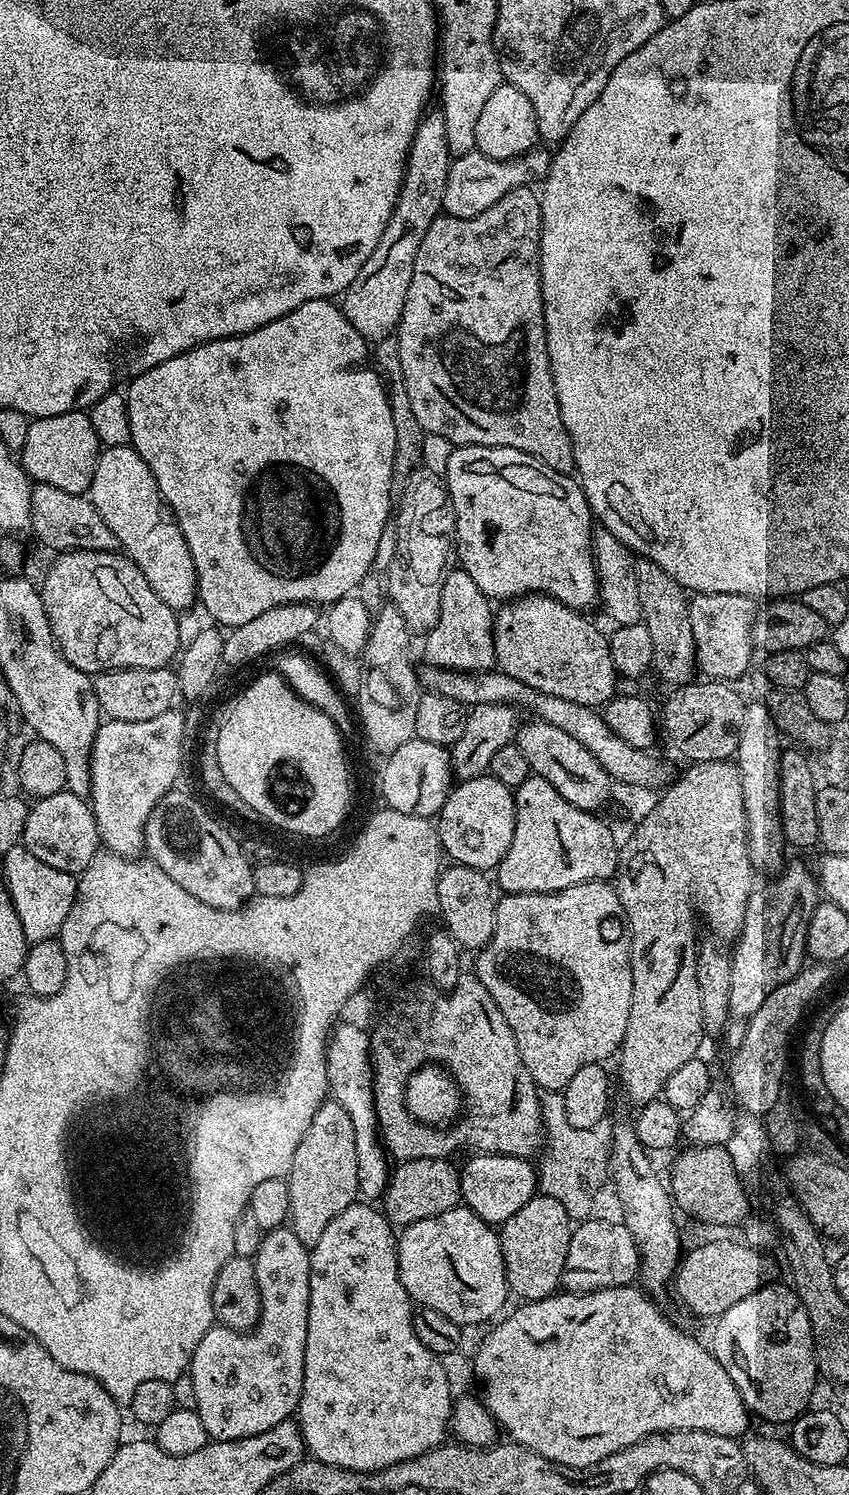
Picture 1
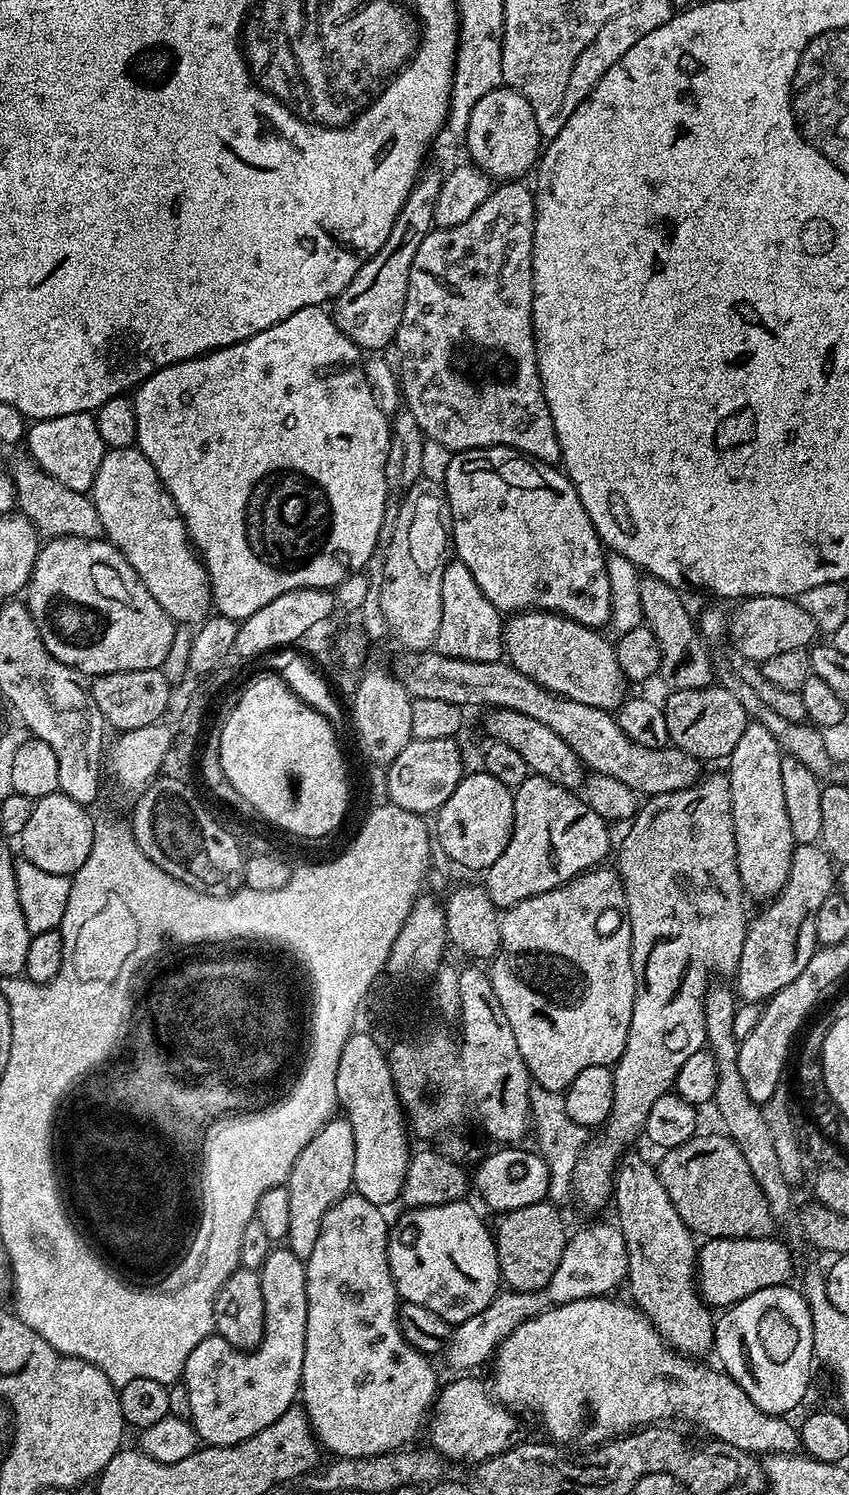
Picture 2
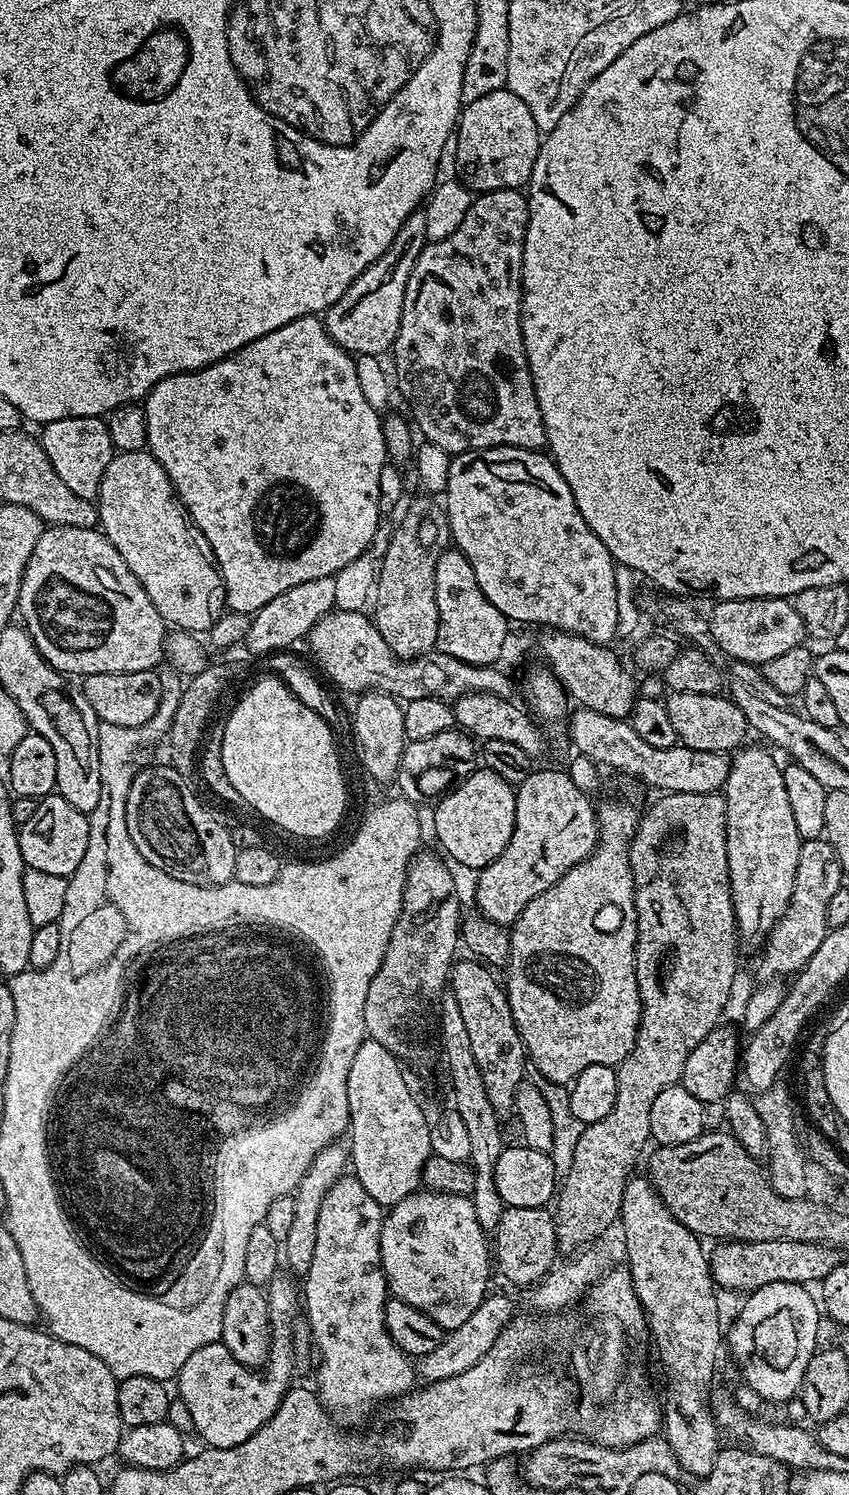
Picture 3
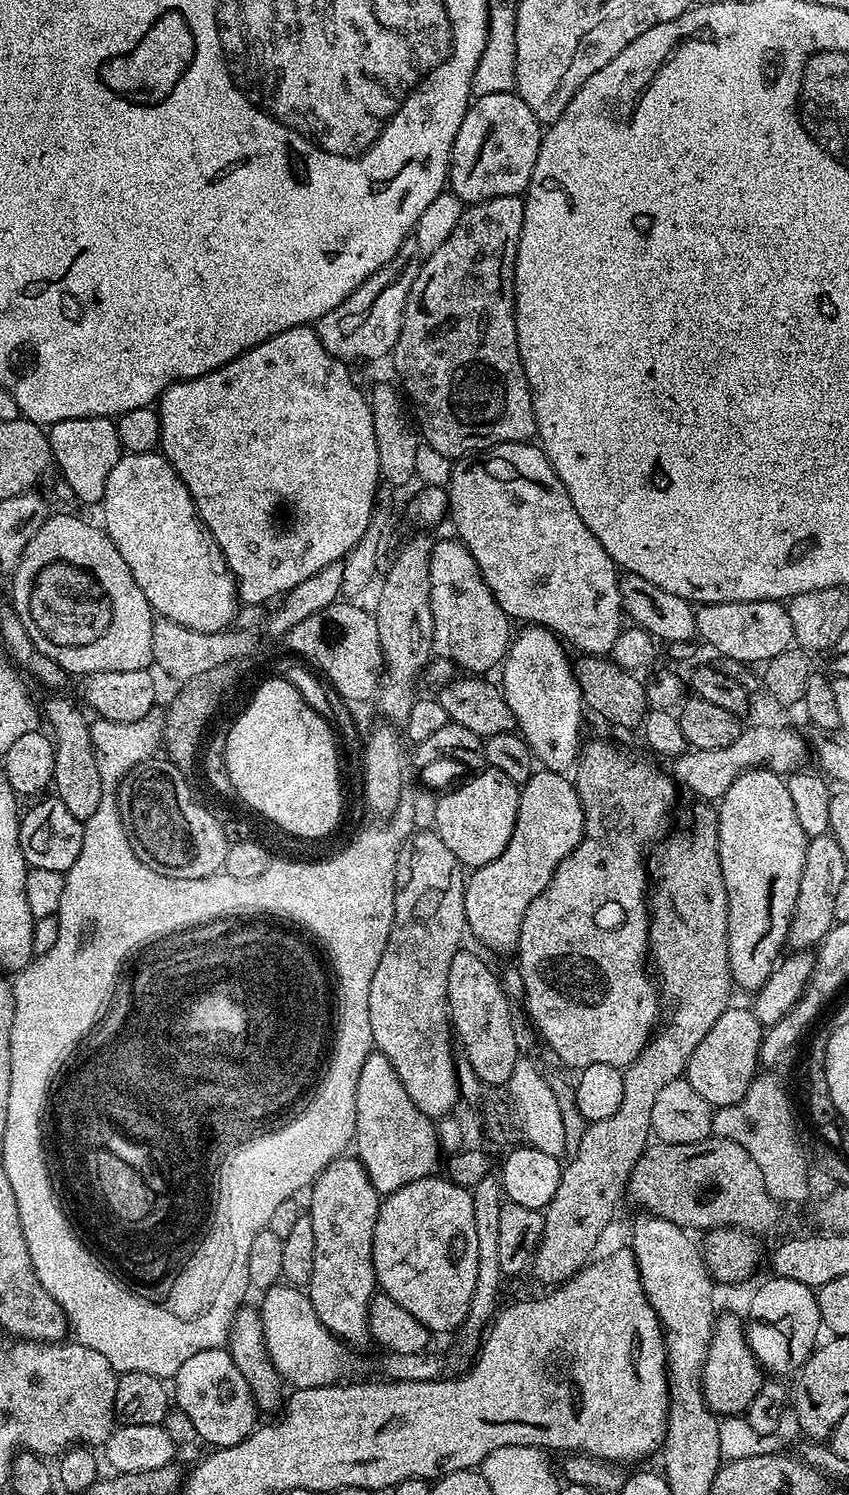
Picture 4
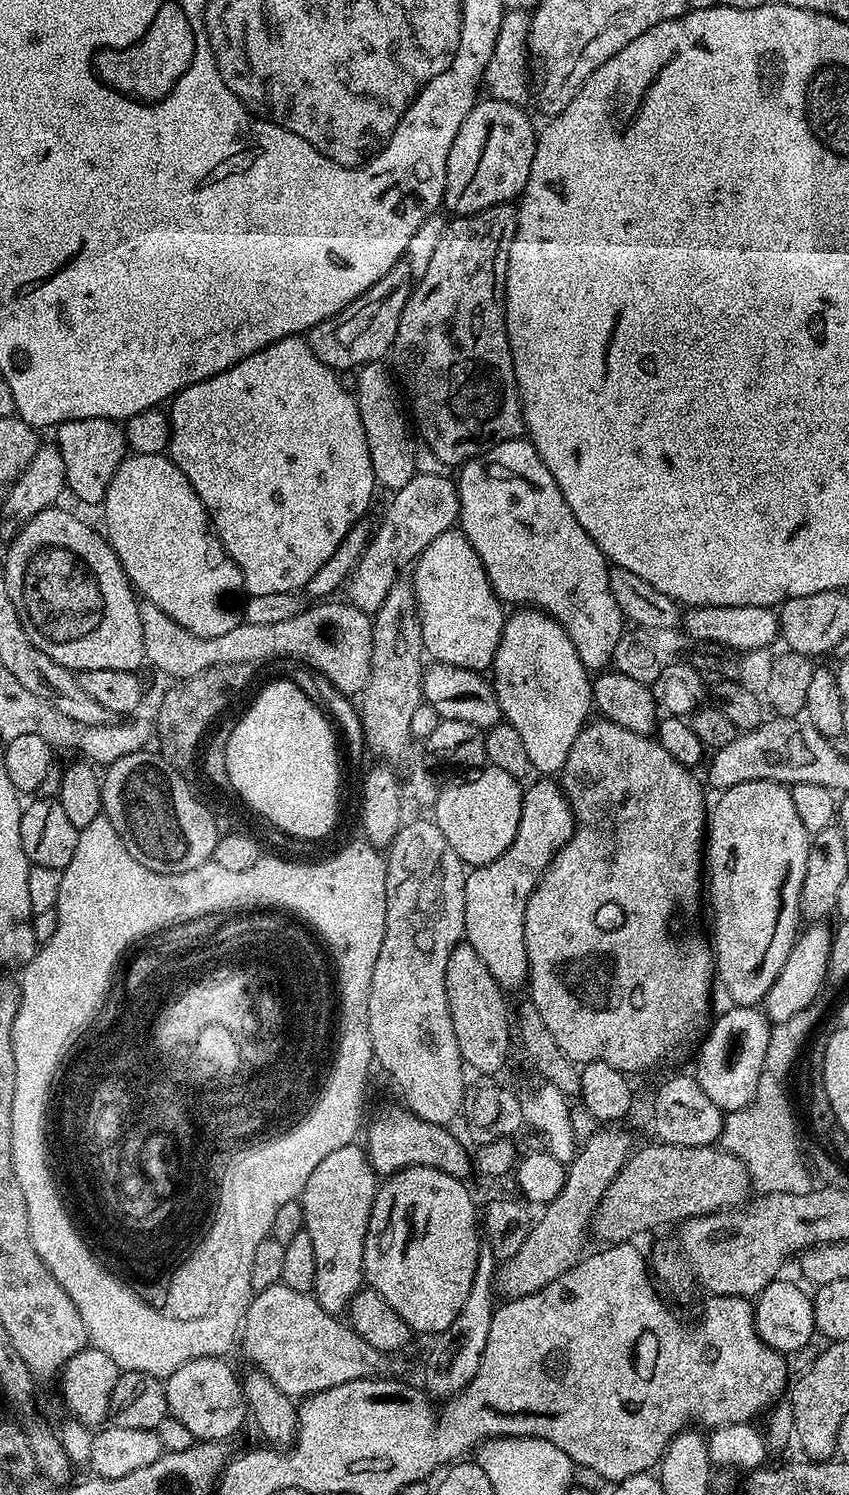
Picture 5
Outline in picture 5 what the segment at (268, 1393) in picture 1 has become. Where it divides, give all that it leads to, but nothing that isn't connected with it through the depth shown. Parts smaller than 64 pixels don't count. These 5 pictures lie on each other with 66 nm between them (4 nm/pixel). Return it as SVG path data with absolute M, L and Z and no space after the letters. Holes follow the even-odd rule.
M218 1356L194 1358L186 1366L178 1366L174 1374L166 1378L164 1389L168 1399L168 1411L182 1426L190 1429L197 1441L231 1441L231 1436L243 1426L248 1416L248 1406L244 1403L244 1389L241 1377L236 1376L227 1359Z

